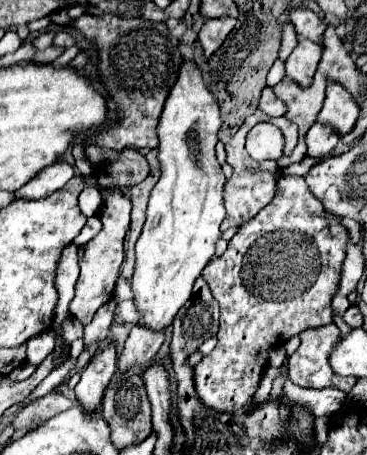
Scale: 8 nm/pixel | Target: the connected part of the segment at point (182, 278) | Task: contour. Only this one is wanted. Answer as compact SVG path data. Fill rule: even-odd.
M185 61L179 73L179 79L175 81L175 87L171 87L171 95L167 97L167 103L159 121L157 133L159 133L161 179L151 191L151 199L147 207L147 221L135 245L137 265L131 277L131 287L135 295L133 301L139 311L137 323L141 327L149 327L153 331L165 331L173 323L177 311L189 299L195 279L201 275L203 267L211 261L217 239L221 239L219 225L225 217L225 207L223 207L225 175L215 157L219 127L221 127L221 117L219 117L219 107L217 107L215 97L205 87L199 67L191 61Z

